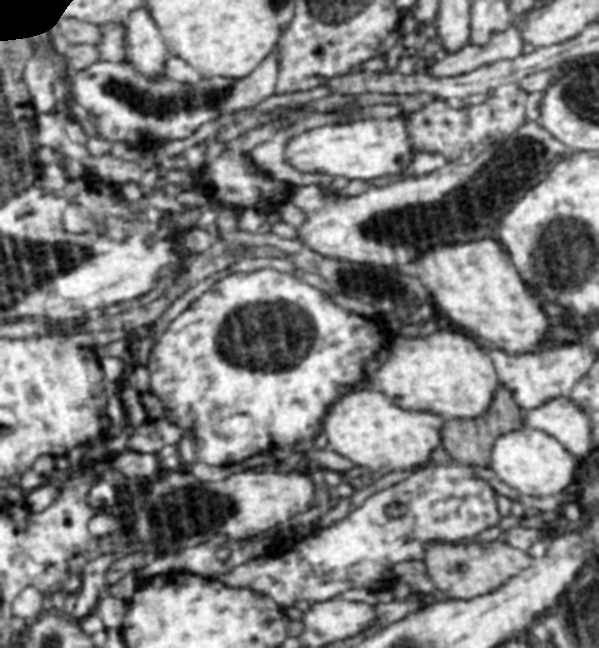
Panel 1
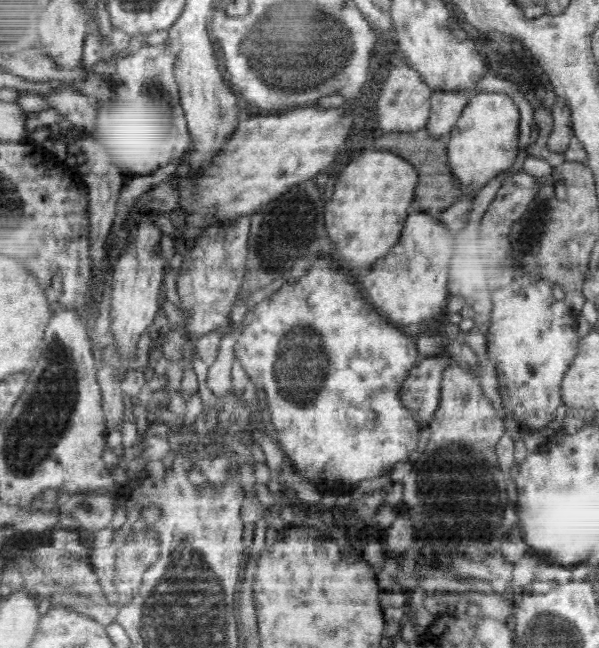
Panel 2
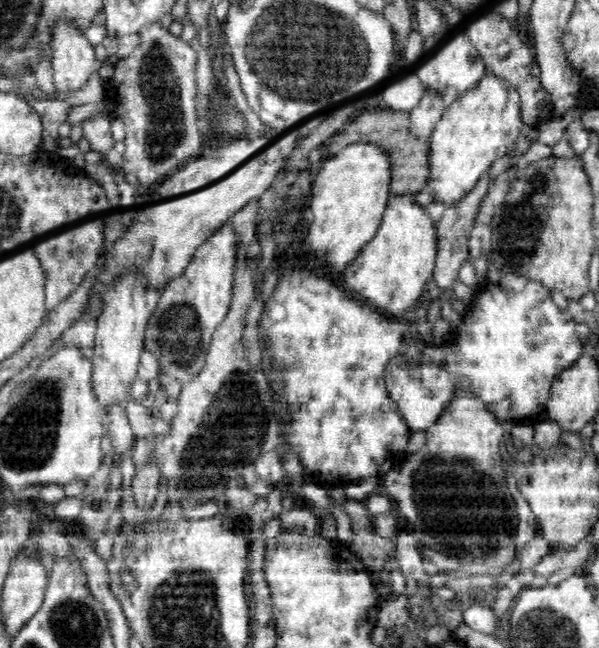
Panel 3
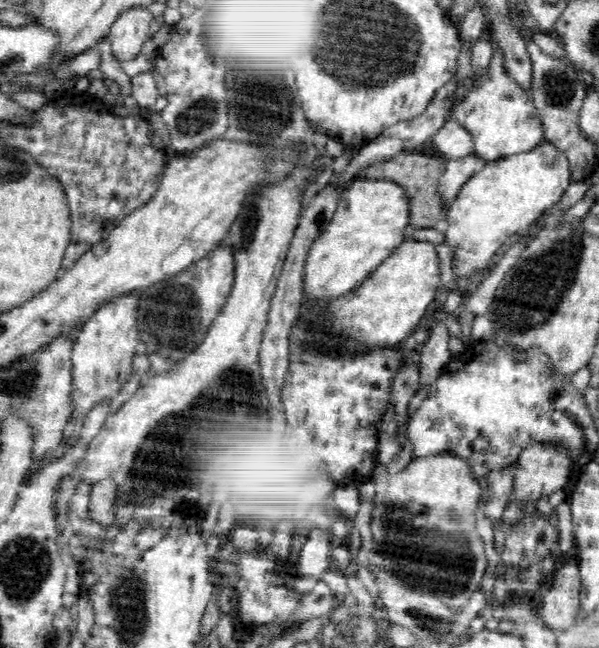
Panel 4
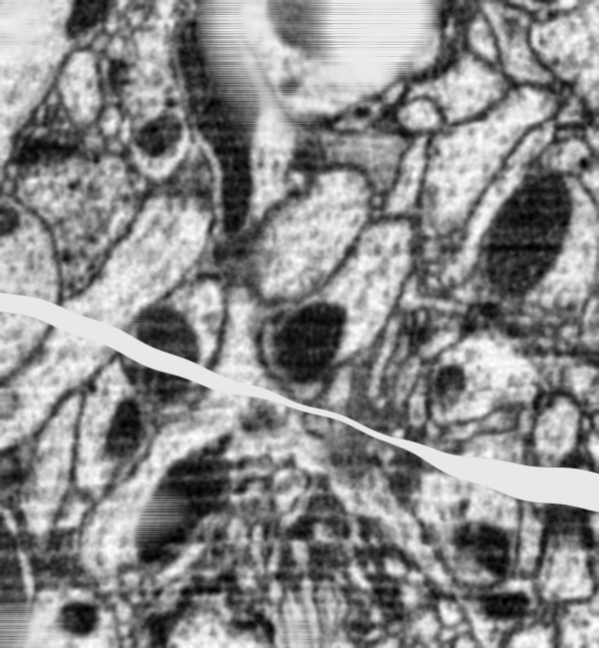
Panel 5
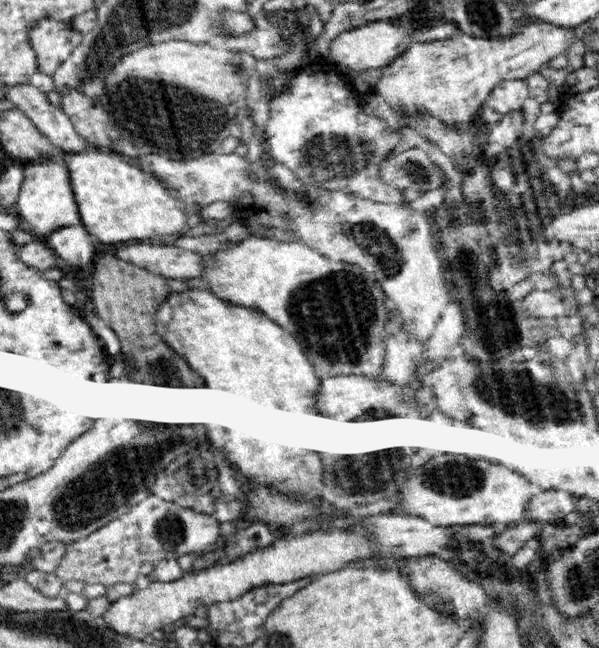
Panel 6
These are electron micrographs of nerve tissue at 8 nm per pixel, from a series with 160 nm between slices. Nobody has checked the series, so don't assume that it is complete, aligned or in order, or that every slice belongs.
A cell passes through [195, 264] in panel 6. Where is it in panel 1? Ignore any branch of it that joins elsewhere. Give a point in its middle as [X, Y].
[561, 419]

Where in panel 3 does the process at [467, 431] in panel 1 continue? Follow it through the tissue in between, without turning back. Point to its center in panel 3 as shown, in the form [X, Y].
[388, 130]

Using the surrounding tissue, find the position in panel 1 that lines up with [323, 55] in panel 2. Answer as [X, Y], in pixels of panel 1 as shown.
[567, 285]

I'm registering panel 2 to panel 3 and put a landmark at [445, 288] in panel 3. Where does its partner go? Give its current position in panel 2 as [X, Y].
[450, 299]

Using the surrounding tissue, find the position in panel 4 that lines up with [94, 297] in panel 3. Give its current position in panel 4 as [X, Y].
[106, 268]

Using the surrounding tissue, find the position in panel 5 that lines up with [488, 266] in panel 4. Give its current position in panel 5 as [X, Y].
[474, 221]

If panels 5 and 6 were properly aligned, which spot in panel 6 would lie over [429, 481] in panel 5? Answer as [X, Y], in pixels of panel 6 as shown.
[409, 144]

